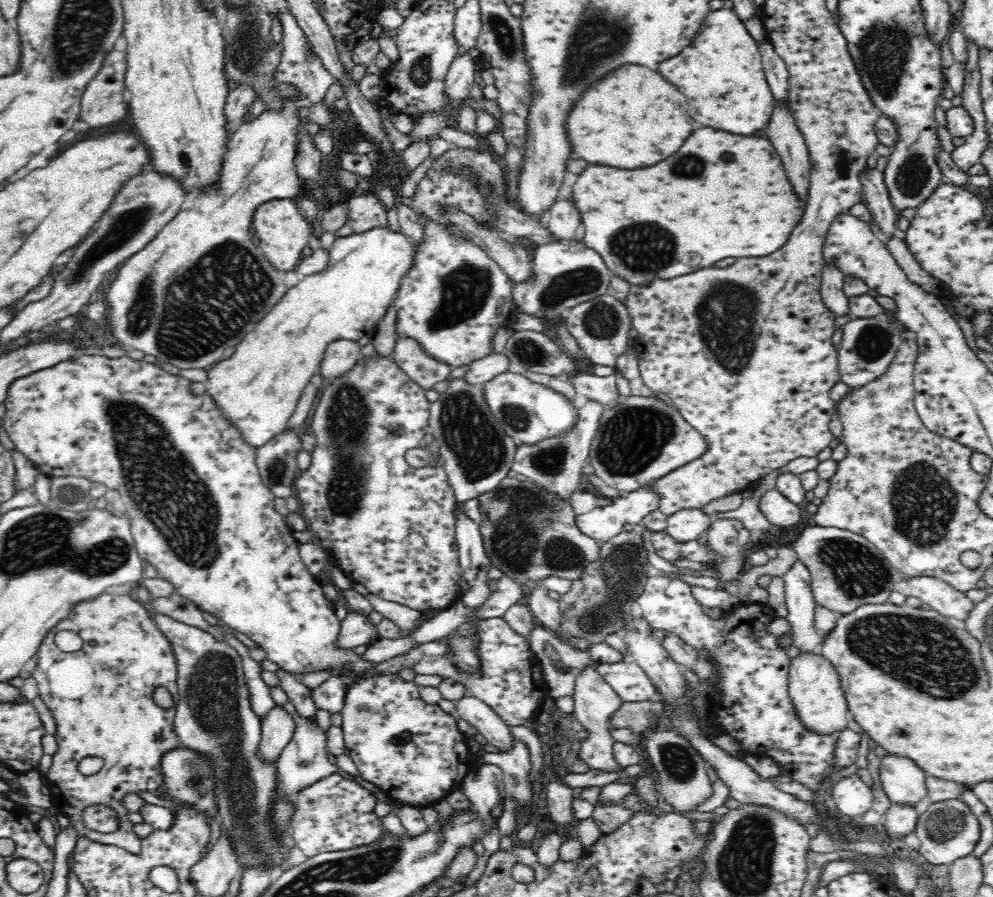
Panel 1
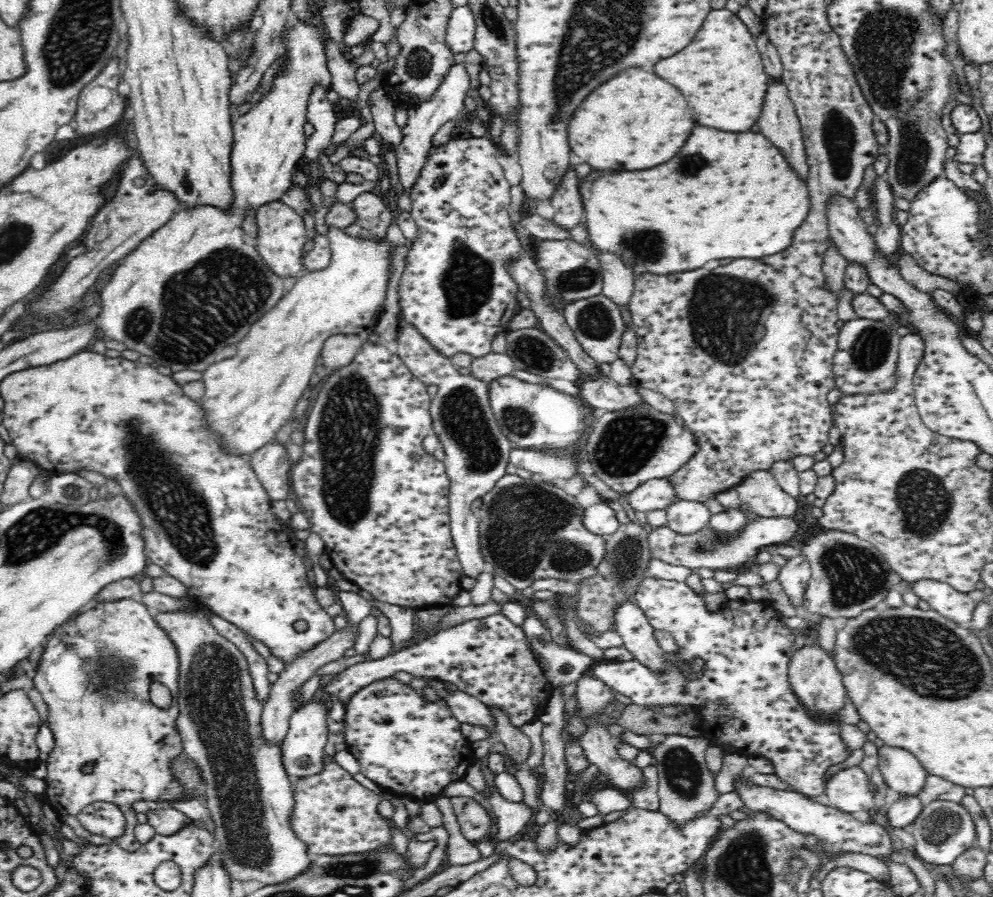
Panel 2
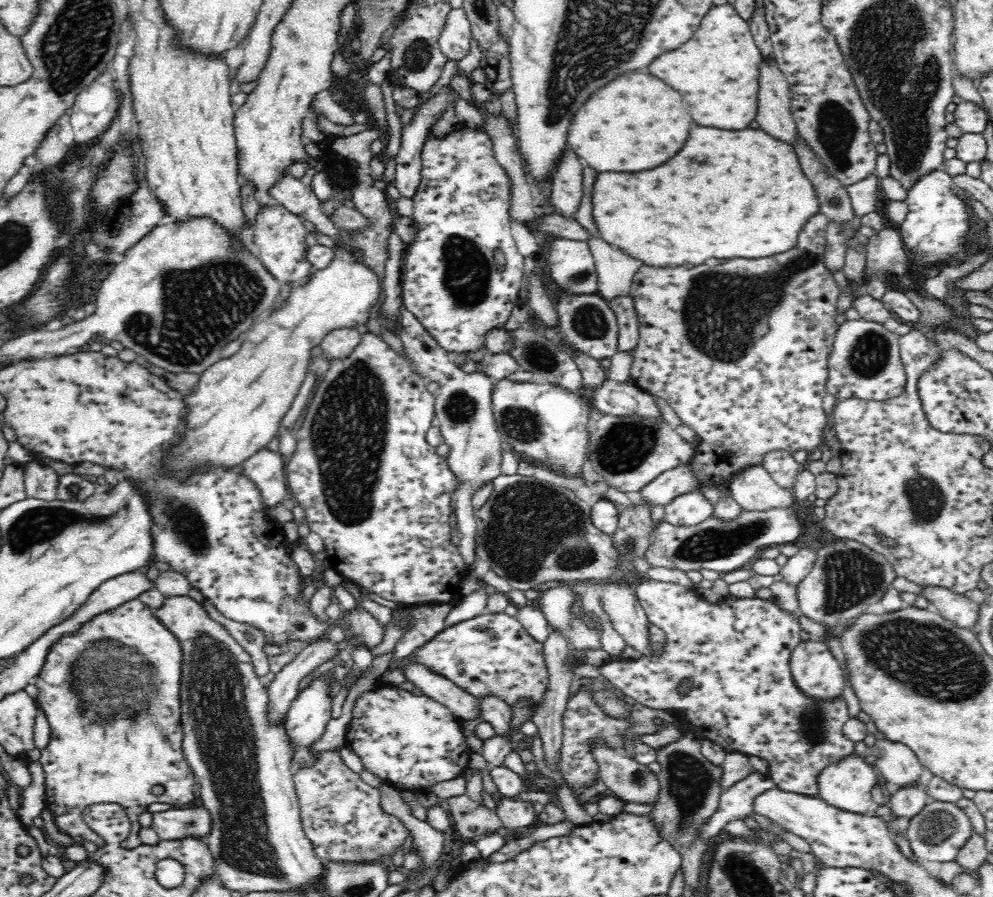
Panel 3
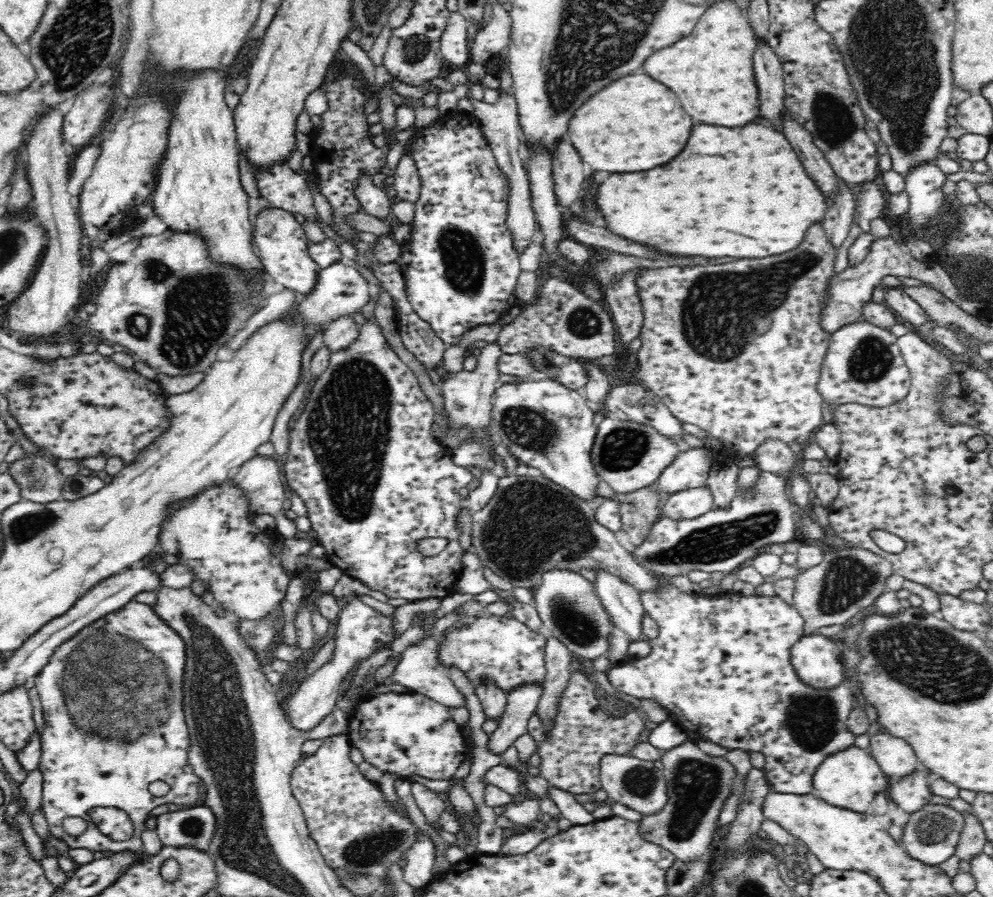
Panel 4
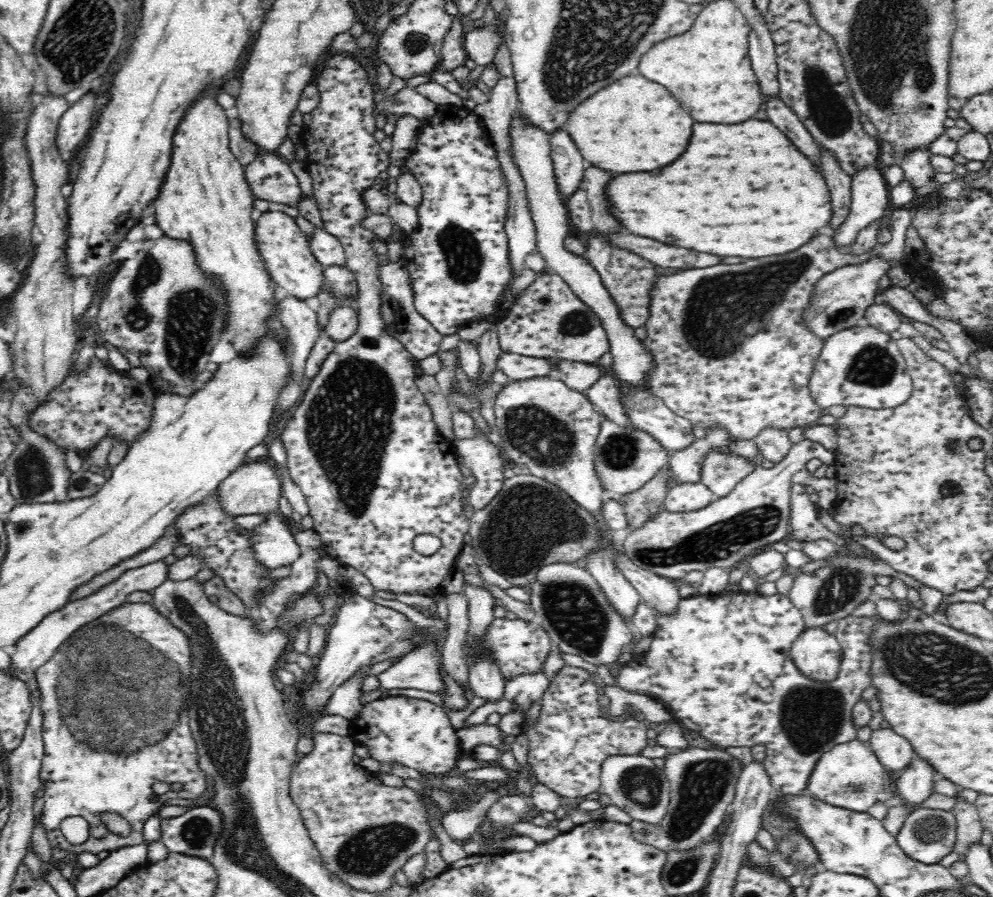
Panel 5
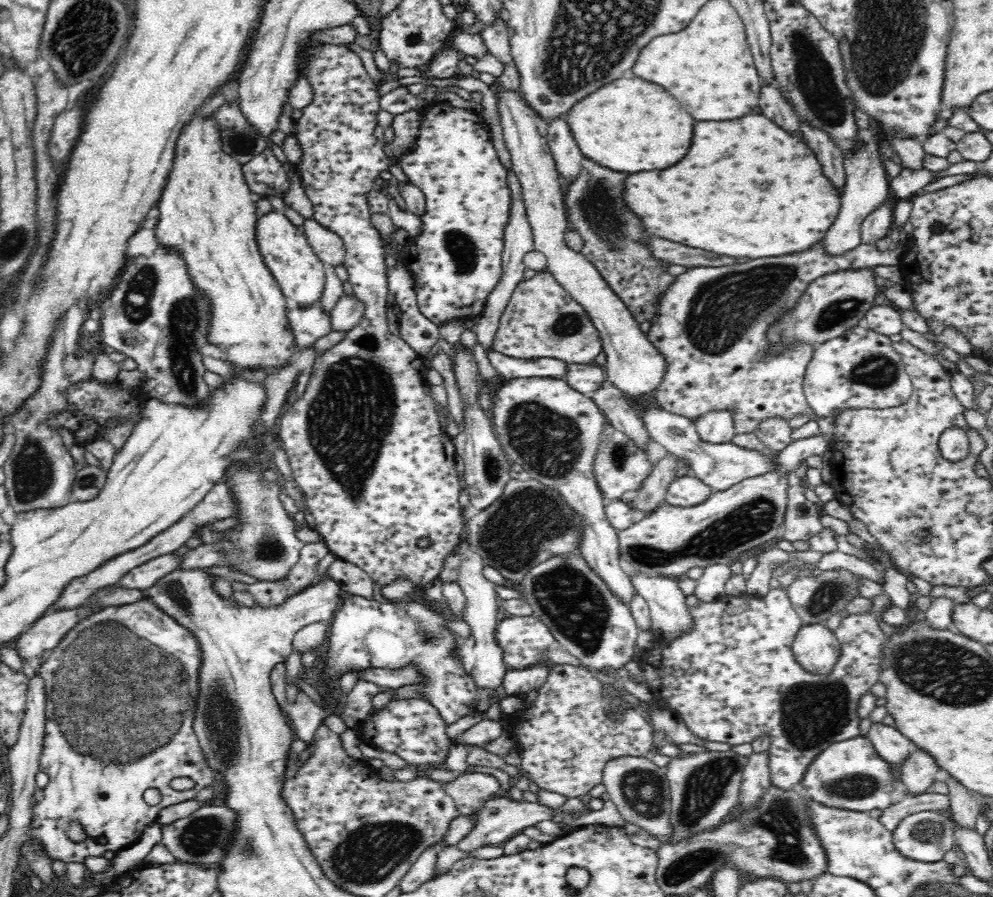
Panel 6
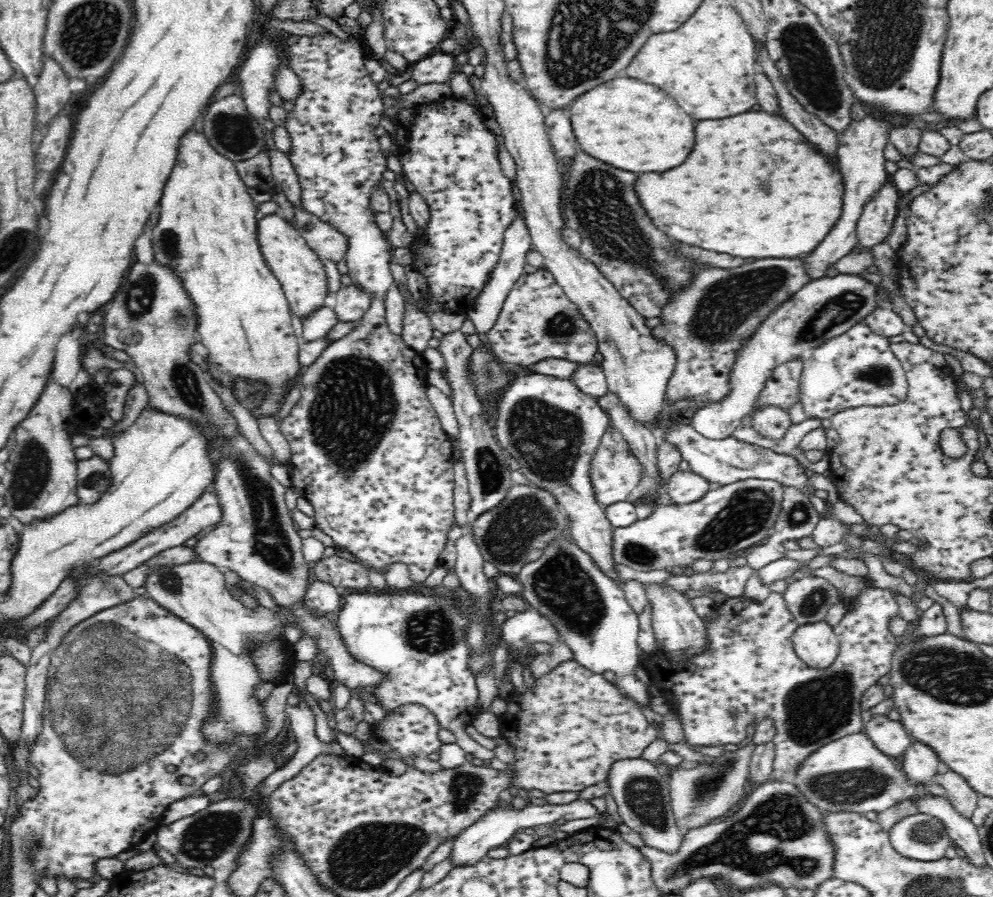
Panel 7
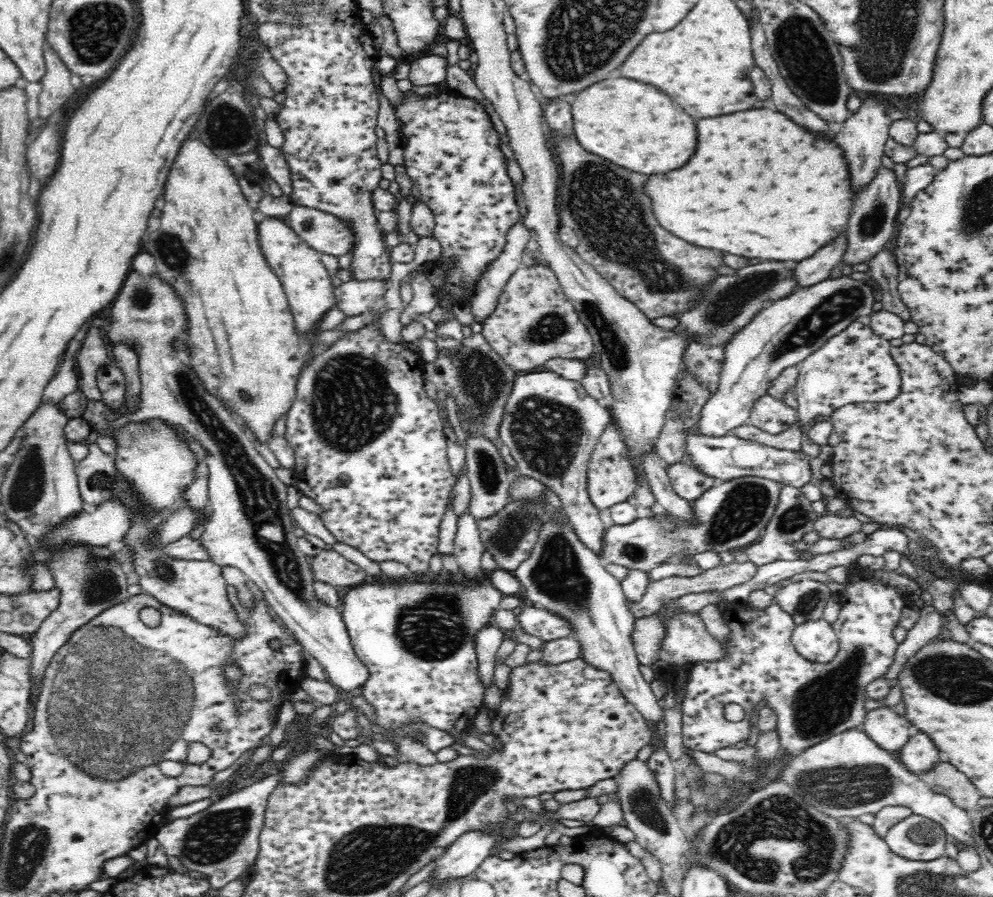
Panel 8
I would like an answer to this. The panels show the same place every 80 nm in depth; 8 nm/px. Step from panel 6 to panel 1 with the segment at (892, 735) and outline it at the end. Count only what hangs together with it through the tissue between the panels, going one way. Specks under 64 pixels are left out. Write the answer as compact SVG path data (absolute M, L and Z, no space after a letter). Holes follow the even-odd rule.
M886 754L879 767L880 781L890 802L916 803L923 799L926 791L927 774L908 756Z

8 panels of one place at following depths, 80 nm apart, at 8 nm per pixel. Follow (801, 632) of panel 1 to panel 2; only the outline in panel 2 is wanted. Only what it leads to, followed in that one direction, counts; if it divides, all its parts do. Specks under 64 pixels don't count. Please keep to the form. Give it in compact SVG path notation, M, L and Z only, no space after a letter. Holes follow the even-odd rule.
M801 553L798 556L786 560L777 578L782 583L786 593L788 593L788 597L792 599L792 603L798 605L798 610L800 610L799 615L802 616L807 616L801 598L803 597L805 584L808 582L810 576L810 561L808 561L806 555Z

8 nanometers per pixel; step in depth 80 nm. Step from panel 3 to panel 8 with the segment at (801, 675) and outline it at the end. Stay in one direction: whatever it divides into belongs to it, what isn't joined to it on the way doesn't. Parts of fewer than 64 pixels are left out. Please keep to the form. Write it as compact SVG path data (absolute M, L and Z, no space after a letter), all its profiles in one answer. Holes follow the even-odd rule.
M823 618L797 624L791 629L790 637L796 650L812 662L828 662L839 649L839 638L832 625Z

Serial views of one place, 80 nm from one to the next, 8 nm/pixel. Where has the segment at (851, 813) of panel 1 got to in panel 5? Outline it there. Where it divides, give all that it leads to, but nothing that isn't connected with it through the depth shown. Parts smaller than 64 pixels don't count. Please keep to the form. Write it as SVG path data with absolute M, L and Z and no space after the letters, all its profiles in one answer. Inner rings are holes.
M849 740L836 744L822 754L808 778L805 793L837 808L853 812L867 812L874 804L884 804L892 796L890 771L884 767L868 743L862 740Z

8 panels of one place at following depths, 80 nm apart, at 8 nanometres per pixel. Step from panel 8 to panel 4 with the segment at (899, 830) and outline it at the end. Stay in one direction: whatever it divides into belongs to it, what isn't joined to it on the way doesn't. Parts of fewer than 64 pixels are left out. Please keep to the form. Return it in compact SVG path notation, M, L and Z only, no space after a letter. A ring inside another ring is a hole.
M928 803L920 811L912 812L899 843L912 859L927 865L938 865L955 854L962 826L964 821L960 812L942 804Z

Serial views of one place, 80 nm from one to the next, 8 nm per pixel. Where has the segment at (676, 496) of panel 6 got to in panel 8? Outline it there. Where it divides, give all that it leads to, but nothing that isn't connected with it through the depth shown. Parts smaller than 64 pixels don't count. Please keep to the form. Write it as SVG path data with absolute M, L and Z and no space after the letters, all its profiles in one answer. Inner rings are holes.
M675 462L666 468L672 487L678 495L686 500L695 501L716 483L716 478L700 471L696 463Z

